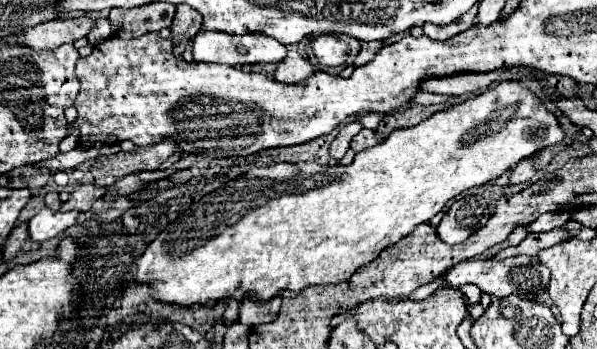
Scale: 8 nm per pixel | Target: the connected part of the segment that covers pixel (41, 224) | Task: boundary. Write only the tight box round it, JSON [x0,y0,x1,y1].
[28,208,78,242]

